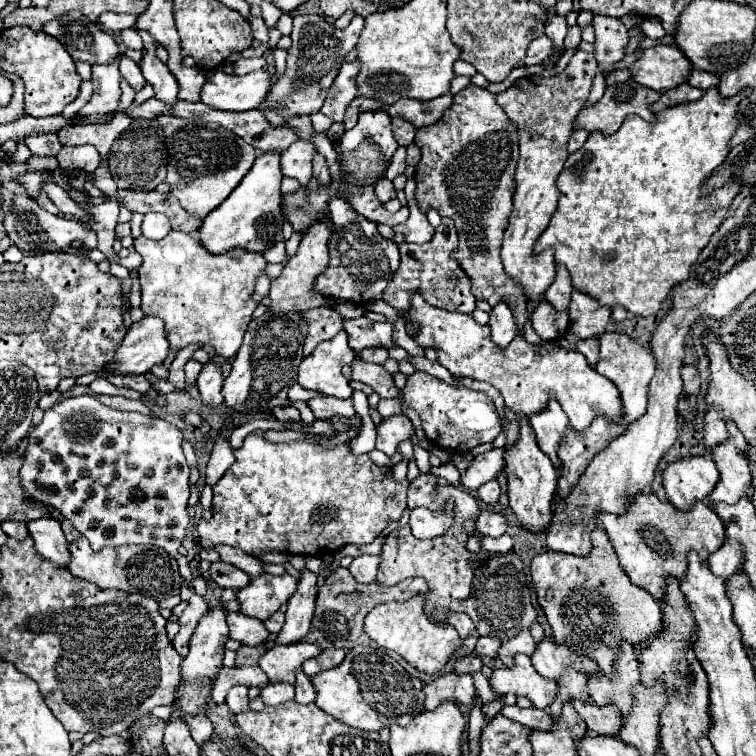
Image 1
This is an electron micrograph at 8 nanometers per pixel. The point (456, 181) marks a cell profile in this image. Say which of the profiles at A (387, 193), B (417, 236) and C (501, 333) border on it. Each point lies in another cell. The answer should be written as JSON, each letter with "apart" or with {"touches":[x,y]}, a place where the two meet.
{"A":"apart","B":{"touches":[414,197]},"C":{"touches":[512,312]}}

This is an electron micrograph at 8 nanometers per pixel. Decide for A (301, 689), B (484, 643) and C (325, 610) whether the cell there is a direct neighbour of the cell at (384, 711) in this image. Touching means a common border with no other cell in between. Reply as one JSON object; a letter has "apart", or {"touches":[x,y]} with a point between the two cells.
{"A":{"touches":[314,689]},"B":"apart","C":{"touches":[358,645]}}

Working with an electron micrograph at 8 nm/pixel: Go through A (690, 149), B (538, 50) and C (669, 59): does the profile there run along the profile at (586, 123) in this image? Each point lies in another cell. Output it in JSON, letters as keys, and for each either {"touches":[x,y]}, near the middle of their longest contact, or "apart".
{"A":{"touches":[622,123]},"B":"apart","C":{"touches":[644,86]}}

